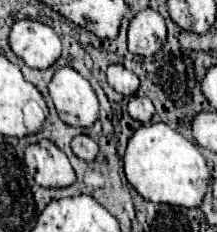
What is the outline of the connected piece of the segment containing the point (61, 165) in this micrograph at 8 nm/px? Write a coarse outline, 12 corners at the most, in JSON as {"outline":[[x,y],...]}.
{"outline":[[50,140],[24,154],[40,186],[62,188],[76,180],[68,156]]}

